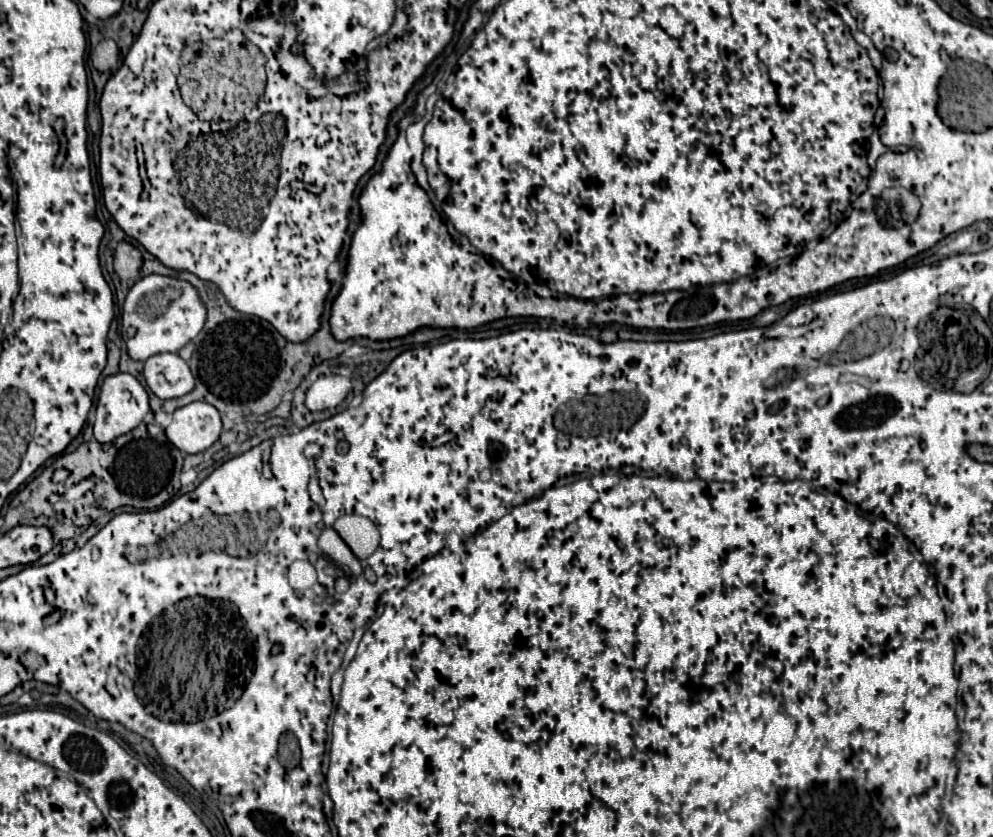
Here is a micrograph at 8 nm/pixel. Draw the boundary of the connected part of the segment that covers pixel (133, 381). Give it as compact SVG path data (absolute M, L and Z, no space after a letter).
M114 373L108 375L100 387L100 395L98 395L98 405L96 405L96 421L94 421L94 437L100 443L110 443L116 437L130 433L132 429L136 429L136 425L142 423L144 415L150 411L148 405L148 393L146 389L140 385L140 381L136 377L132 377L130 373Z

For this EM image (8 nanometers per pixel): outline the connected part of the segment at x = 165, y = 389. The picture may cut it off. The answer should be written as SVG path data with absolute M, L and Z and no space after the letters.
M176 353L152 355L146 359L144 377L152 393L160 399L176 399L194 389L190 367Z

